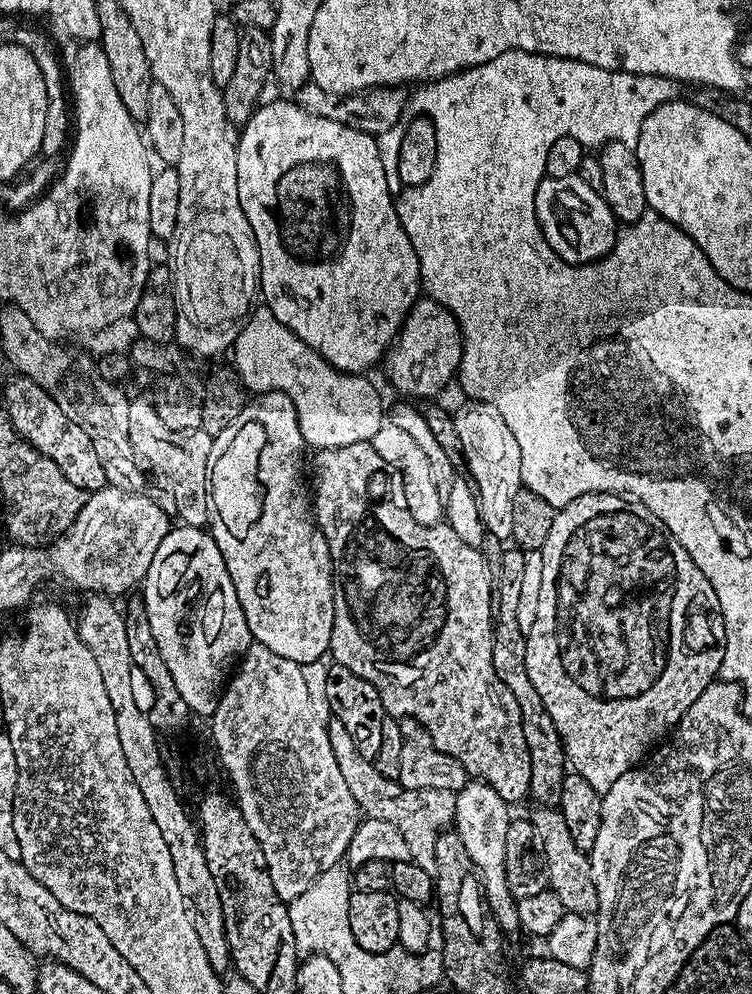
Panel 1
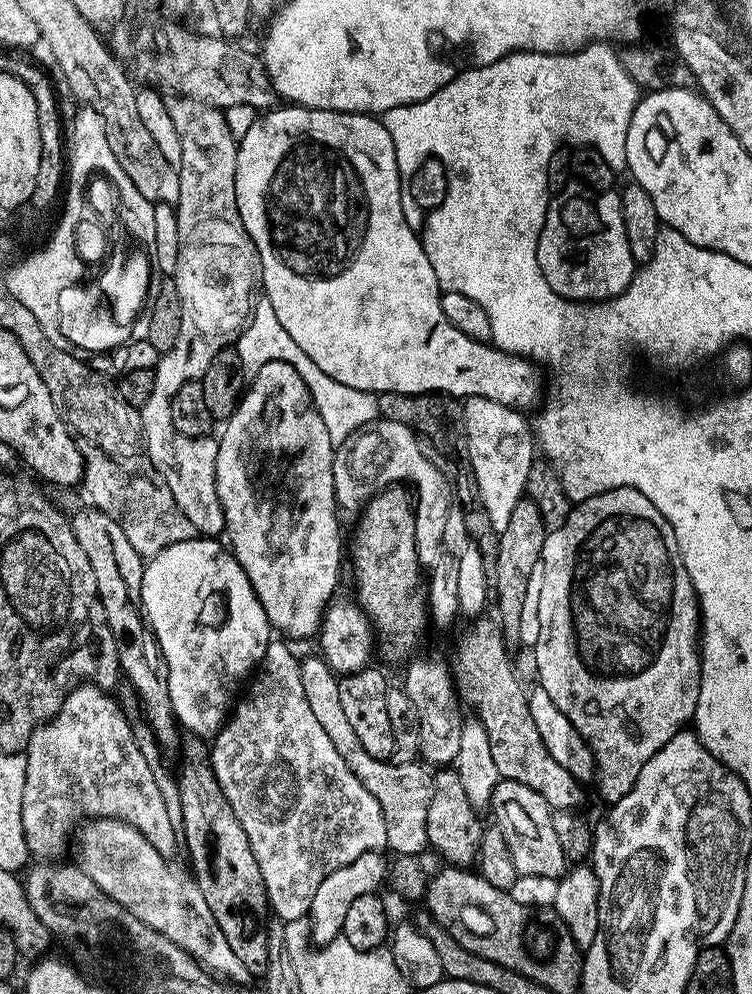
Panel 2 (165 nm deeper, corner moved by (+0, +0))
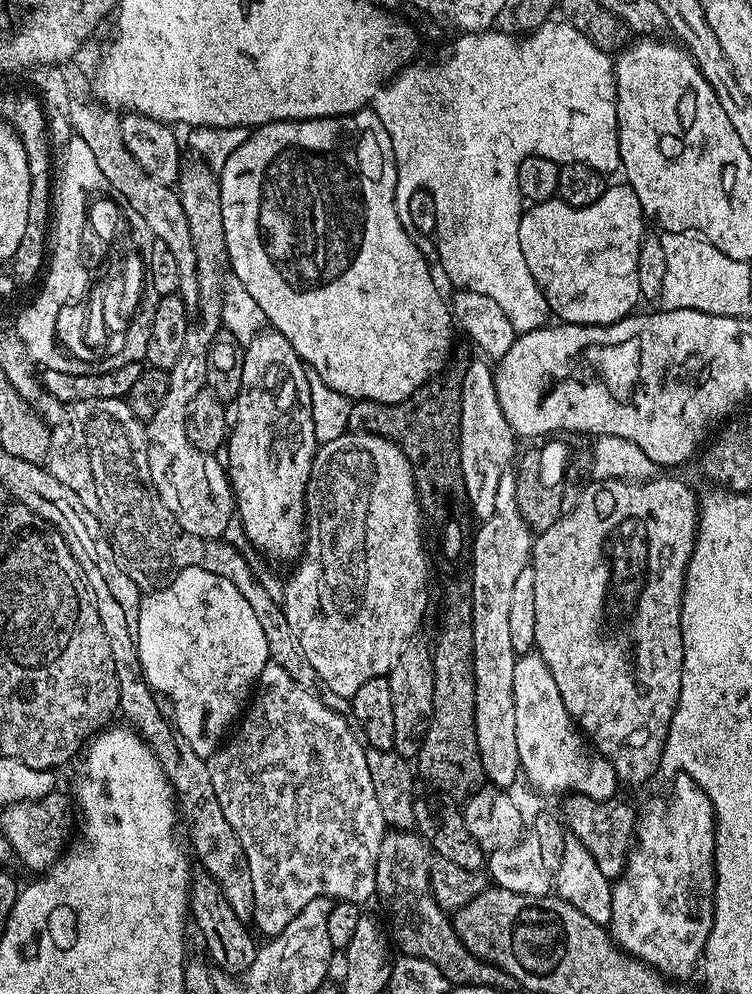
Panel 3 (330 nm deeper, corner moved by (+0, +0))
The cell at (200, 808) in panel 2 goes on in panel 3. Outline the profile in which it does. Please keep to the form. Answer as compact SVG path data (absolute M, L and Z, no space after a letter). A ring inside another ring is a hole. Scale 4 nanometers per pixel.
M204 870L193 875L190 885L190 916L196 920L196 928L208 947L207 959L219 971L228 973L229 976L238 976L249 971L258 960L257 937L251 931L247 932L245 921L241 920L234 906L226 900L218 882ZM252 936L253 937L252 937ZM256 939L256 940L255 940ZM212 960L213 961L212 961ZM216 964L217 965L216 965Z

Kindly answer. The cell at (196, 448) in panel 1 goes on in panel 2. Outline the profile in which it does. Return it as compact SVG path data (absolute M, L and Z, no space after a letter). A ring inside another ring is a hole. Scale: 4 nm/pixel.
M172 98L168 100L168 109L170 110L170 118L174 118L174 130L178 130L178 138L182 138L182 162L178 166L180 174L180 197L175 204L176 221L178 222L178 262L174 279L176 289L178 290L178 302L182 306L182 326L178 330L178 342L174 342L174 346L170 346L168 352L161 355L160 361L156 363L154 369L154 390L150 393L150 398L146 398L144 405L138 409L140 413L140 421L142 422L142 434L144 435L144 451L146 453L147 463L151 464L153 469L166 480L166 485L170 486L170 491L174 494L174 500L178 504L179 510L190 518L191 525L194 530L204 538L216 538L224 532L224 511L220 505L218 498L218 486L216 485L216 463L218 462L218 446L219 439L207 436L187 436L186 434L178 434L178 430L174 430L174 418L170 418L170 406L174 402L174 394L178 394L178 390L182 390L182 386L191 380L203 381L206 370L210 370L210 362L214 362L214 358L224 348L235 345L237 338L241 332L245 331L246 325L252 314L252 305L254 303L254 295L252 291L258 288L258 269L260 266L260 256L256 253L254 242L246 234L246 230L242 226L242 218L238 214L238 202L236 201L236 191L234 190L234 174L236 173L236 149L238 141L232 136L229 126L227 126L226 118L223 111L219 108L212 108L210 105L204 105L202 102L192 101L183 98Z

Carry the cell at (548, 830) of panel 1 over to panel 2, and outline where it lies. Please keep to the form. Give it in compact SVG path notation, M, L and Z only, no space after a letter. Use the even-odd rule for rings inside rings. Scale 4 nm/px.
M502 778L498 786L494 786L490 812L496 815L495 827L506 840L506 850L510 852L510 862L514 862L517 876L559 880L569 867L570 861L562 854L562 846L554 835L553 811L538 790L530 790L530 786L522 786L522 782Z

